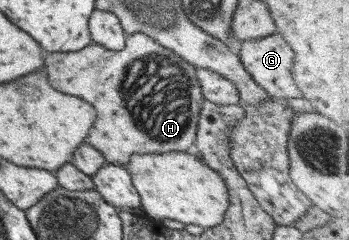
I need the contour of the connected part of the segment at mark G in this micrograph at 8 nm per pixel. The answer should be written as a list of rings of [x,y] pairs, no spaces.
[[[274,33],[274,35],[243,41],[240,44],[240,52],[237,57],[240,59],[242,67],[246,69],[246,73],[250,75],[250,79],[258,87],[262,87],[271,99],[284,102],[288,99],[294,99],[294,97],[300,97],[300,91],[292,79],[295,58],[291,47],[283,40],[282,36]]]

